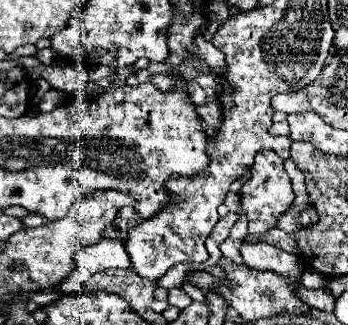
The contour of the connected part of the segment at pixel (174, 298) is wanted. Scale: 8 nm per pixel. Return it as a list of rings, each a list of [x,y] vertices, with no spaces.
[[[175,287],[175,289],[169,289],[169,305],[175,305],[179,309],[185,309],[185,305],[191,305],[191,297],[181,289],[181,287]]]

